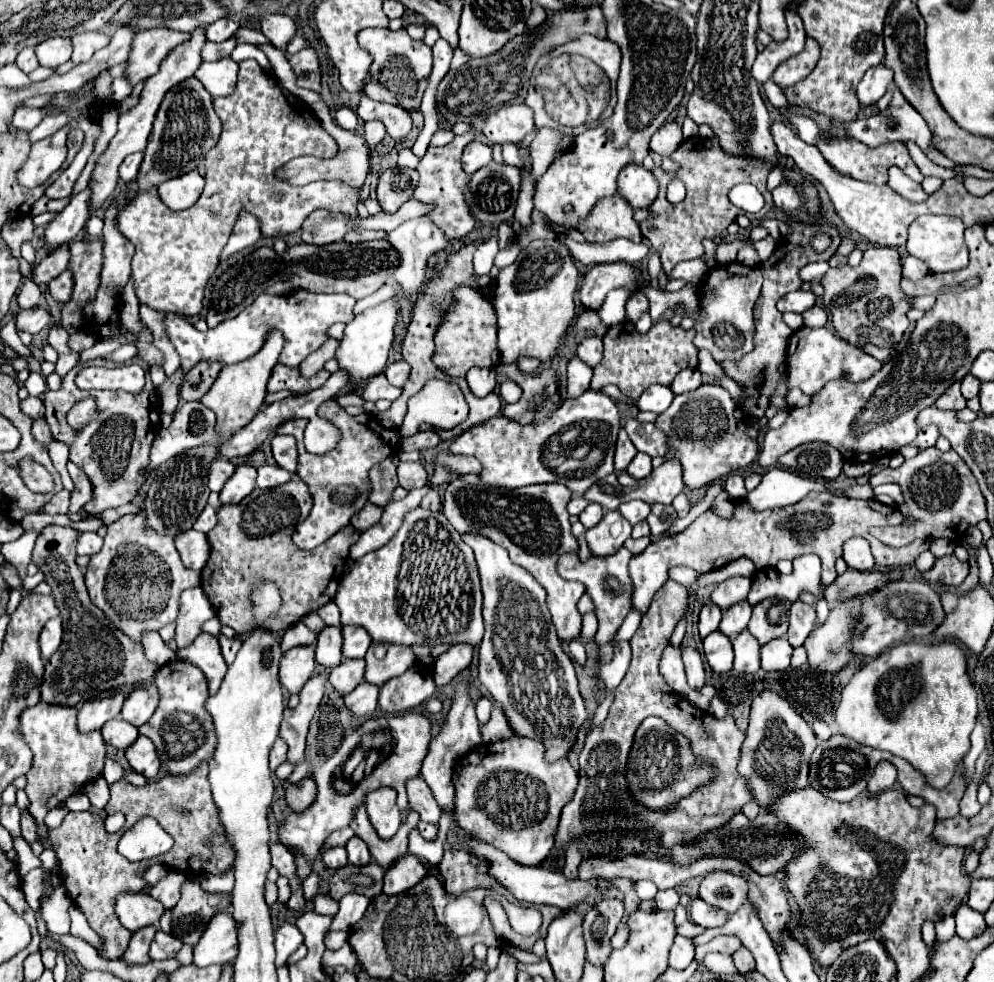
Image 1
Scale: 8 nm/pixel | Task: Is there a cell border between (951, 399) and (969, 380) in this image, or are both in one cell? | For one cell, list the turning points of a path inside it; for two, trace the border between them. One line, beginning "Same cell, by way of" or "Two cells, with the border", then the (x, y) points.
Two cells, with the border (961, 382), (961, 392), (964, 396), (964, 399), (967, 400)

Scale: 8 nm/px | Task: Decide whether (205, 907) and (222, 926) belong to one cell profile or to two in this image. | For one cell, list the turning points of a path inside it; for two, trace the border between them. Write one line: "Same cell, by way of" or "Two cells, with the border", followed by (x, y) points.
Two cells, with the border (194, 946), (202, 938), (207, 922), (210, 922), (210, 919), (216, 913), (230, 911)

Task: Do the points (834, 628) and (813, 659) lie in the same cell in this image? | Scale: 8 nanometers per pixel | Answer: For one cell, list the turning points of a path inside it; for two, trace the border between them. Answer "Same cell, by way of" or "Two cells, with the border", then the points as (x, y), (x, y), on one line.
Same cell, by way of (820, 644)

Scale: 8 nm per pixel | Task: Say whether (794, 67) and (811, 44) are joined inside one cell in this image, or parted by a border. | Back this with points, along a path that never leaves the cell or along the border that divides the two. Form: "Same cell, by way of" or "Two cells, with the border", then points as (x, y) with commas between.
Same cell, by way of (809, 58)

